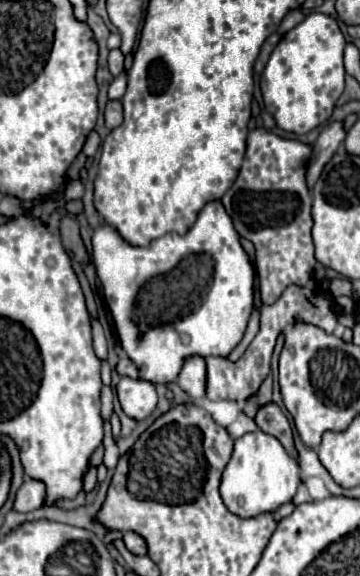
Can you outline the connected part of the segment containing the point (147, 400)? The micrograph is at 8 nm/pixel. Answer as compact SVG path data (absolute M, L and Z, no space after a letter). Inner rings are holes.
M122 377L118 387L118 401L122 411L136 421L144 421L156 409L156 389L148 381Z

